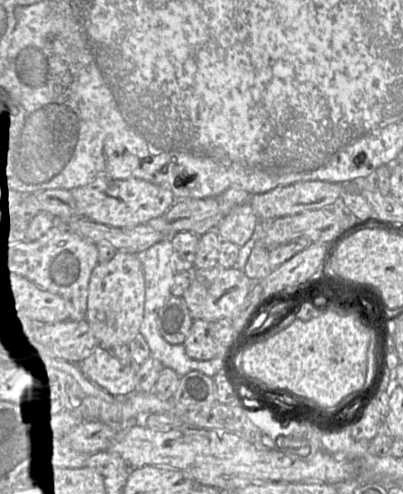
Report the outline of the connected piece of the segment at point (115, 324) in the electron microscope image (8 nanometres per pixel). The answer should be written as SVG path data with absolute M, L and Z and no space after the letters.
M117 251L111 260L99 262L93 269L88 286L86 320L99 346L112 351L117 346L129 344L140 333L145 313L145 289L145 276L138 254Z

